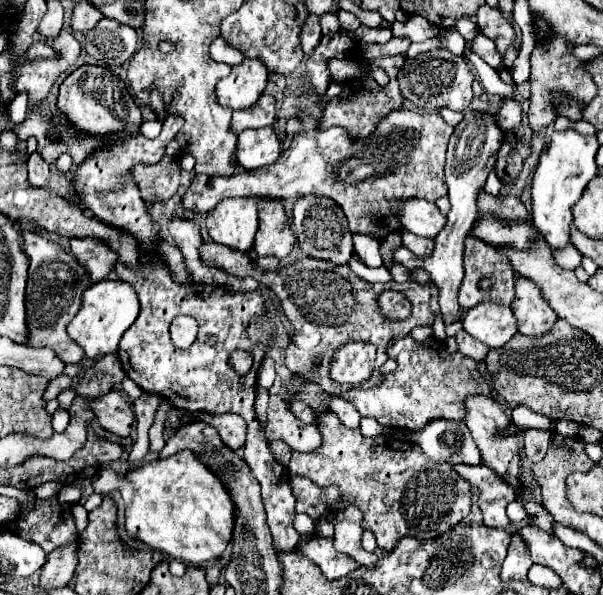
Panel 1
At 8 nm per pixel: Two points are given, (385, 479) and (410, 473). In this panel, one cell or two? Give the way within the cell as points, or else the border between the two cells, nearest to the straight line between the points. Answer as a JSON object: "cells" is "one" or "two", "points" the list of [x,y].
{"cells":"one","points":[[406,477]]}

